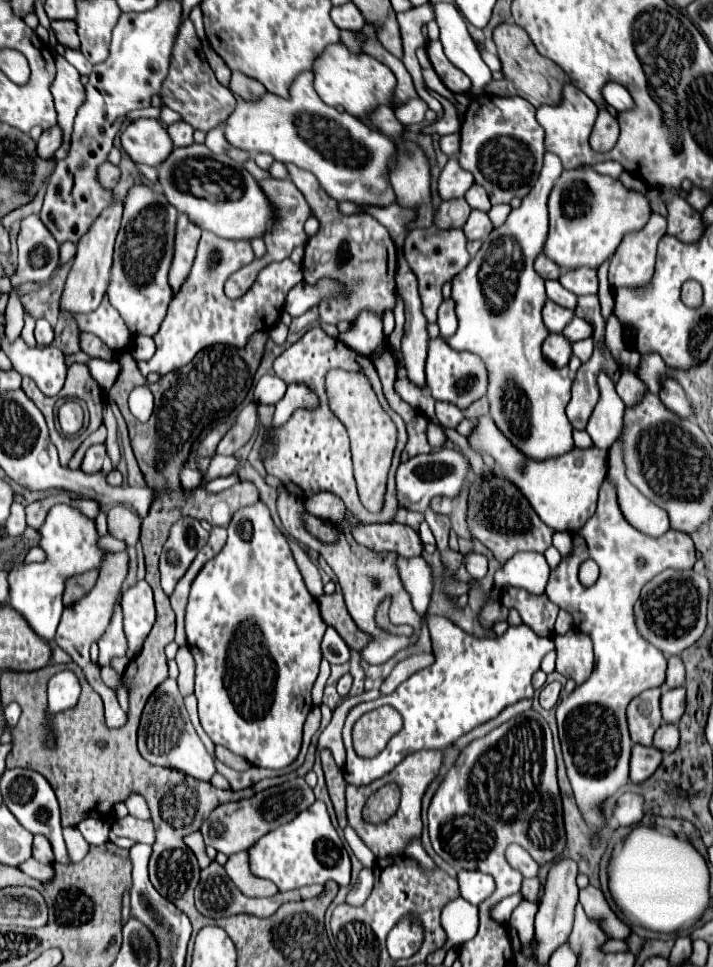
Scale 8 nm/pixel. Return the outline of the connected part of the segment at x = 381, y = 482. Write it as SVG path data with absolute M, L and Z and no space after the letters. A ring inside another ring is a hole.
M332 369L326 375L325 389L331 411L338 420L344 422L350 436L354 476L358 480L360 500L368 510L378 512L382 508L386 476L388 476L392 454L396 448L396 426L390 420L390 416L386 416L386 412L382 410L370 386L370 380L364 374Z

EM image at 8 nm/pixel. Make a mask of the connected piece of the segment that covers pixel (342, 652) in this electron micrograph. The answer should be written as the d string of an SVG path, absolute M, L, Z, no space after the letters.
M330 626L326 628L326 634L322 638L322 658L326 658L330 664L344 664L350 660L350 648Z

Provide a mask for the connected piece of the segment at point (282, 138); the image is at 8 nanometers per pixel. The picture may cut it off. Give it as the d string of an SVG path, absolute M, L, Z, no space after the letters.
M304 72L294 80L288 100L270 92L258 102L238 98L236 110L224 124L224 134L236 148L250 154L266 152L278 162L292 162L312 172L330 198L354 202L358 212L396 202L388 182L388 162L396 154L396 144L356 116L324 104L314 90L314 72Z

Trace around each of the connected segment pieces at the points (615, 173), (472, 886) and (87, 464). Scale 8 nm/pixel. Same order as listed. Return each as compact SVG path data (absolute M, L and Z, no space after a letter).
M614 160L594 164L592 168L594 168L594 170L598 170L598 174L606 174L606 176L612 176L612 178L618 178L618 176L624 172L624 168L622 168L618 162L614 162Z
M460 870L456 880L458 880L458 886L460 886L460 896L474 906L478 906L482 900L486 900L494 892L492 876L486 876L482 872Z
M96 444L96 446L90 446L84 460L82 460L82 466L80 470L84 470L86 474L96 474L102 470L102 458L104 458L104 444Z

